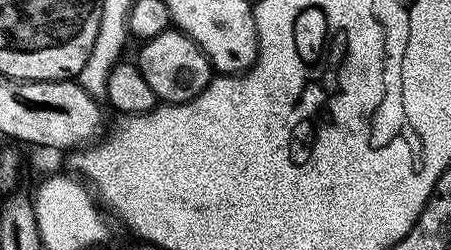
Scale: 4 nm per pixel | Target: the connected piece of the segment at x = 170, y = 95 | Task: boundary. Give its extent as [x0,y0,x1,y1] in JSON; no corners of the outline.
[136,28,212,104]

